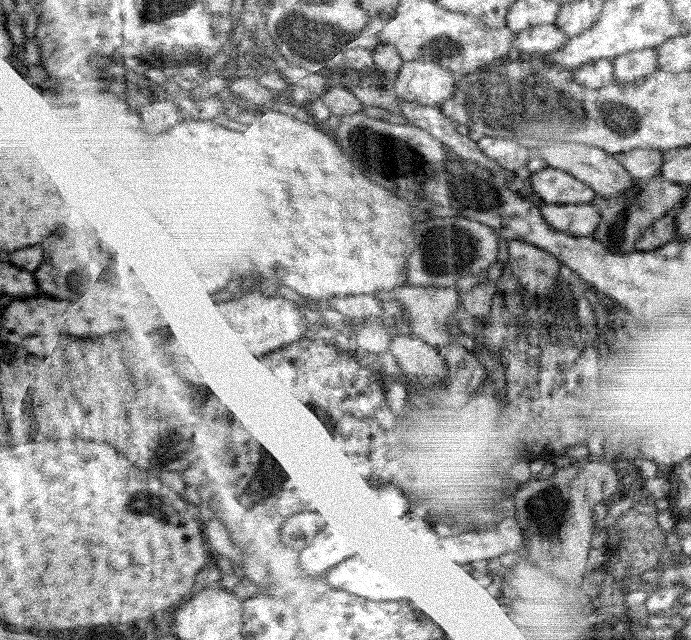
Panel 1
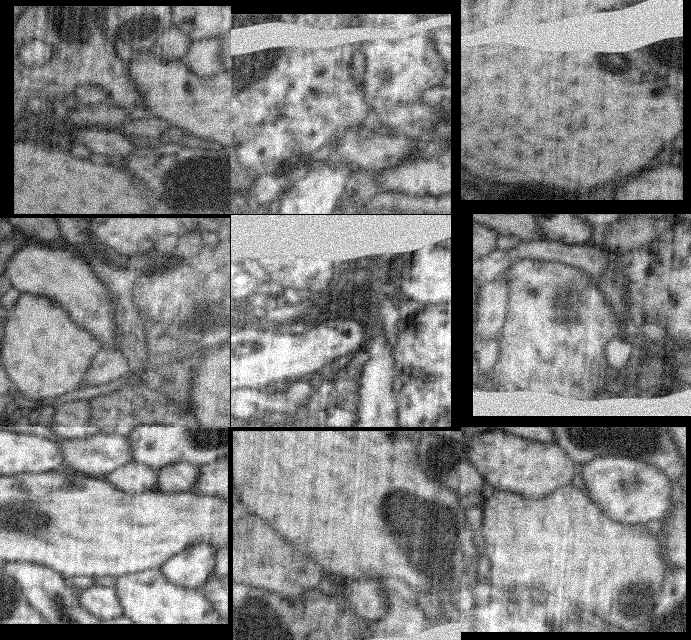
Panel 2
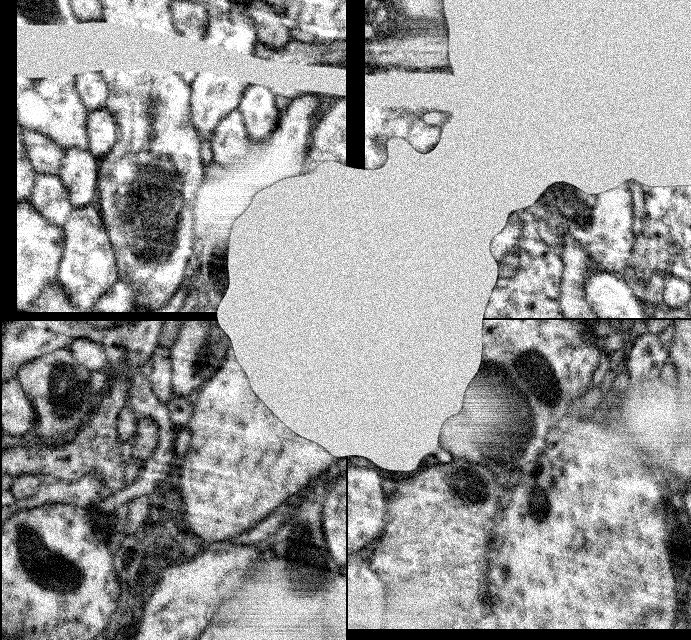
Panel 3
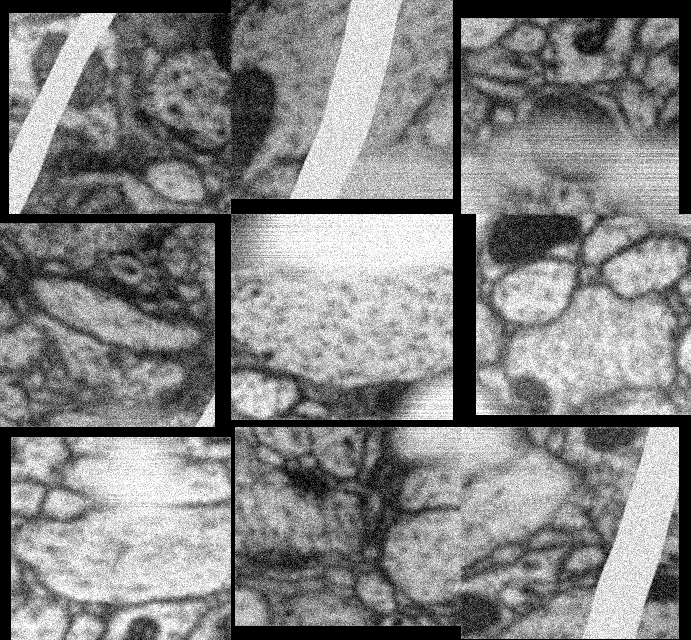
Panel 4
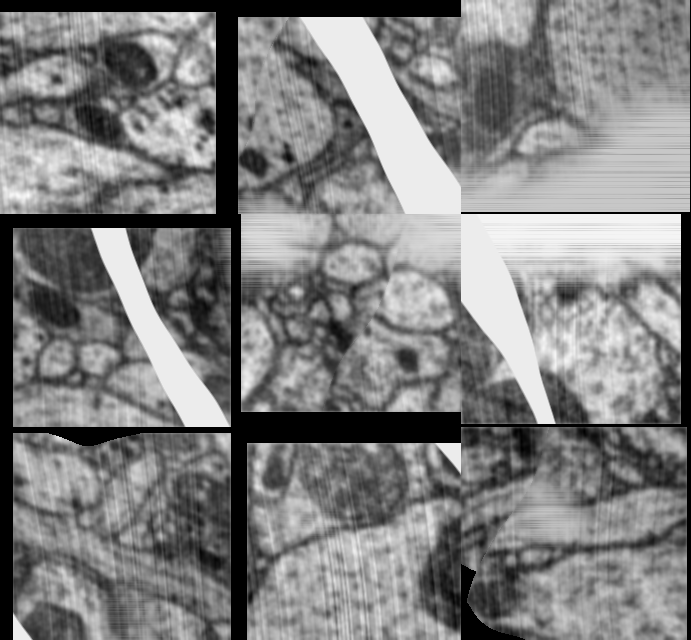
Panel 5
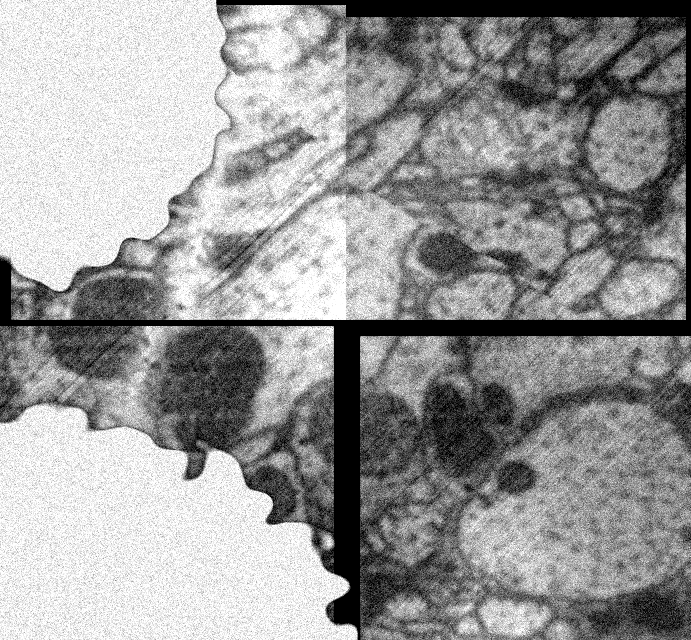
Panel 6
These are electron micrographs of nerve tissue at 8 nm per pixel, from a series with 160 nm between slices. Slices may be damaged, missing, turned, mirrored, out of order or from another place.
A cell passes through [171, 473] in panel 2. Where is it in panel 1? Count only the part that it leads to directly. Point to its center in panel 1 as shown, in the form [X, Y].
[638, 63]

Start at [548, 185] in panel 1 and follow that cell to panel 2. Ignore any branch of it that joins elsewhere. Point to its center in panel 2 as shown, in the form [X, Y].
[104, 601]

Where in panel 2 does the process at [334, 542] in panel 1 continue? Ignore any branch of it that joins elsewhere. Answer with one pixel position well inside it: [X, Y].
[310, 206]

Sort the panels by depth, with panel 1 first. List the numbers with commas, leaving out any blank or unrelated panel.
1, 3, 2, 4, 6, 5

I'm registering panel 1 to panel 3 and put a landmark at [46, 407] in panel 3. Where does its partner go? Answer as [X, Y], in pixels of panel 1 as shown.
[320, 13]

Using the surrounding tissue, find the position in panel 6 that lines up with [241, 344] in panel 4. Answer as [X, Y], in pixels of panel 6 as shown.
[484, 569]

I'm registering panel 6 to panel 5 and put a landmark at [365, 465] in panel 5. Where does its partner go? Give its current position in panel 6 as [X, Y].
[369, 448]

